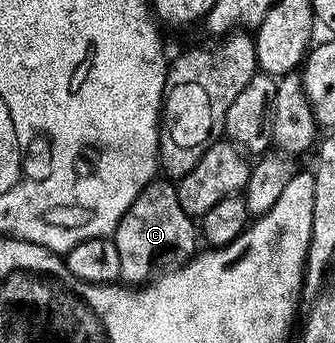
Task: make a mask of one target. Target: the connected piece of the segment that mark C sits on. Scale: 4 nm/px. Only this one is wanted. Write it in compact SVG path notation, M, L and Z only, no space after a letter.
M155 179L146 184L144 191L136 195L132 207L124 211L112 236L120 254L120 278L134 287L149 282L159 271L186 264L196 252L195 218L189 217L184 207L180 207L178 190L166 179Z

